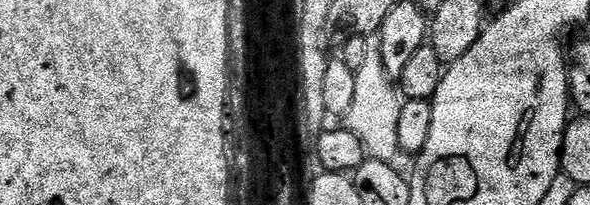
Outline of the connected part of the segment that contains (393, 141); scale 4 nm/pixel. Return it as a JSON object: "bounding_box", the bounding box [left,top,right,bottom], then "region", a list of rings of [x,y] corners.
{"bounding_box":[343,34,403,161],"region":[[[374,34],[365,41],[363,66],[355,69],[355,98],[351,101],[351,110],[343,117],[343,128],[359,138],[365,149],[365,155],[371,160],[396,161],[399,146],[399,114],[403,103],[398,85],[387,74],[383,66],[381,37]]]}

